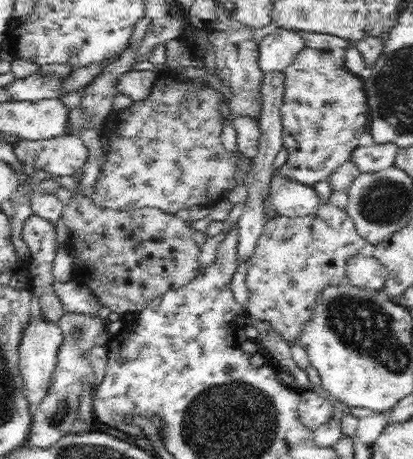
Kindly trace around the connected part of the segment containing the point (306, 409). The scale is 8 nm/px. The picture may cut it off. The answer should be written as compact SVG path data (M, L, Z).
M311 391L300 392L297 402L297 416L299 421L311 432L317 430L319 425L329 416L332 416L332 406L327 400L322 399L317 393Z

